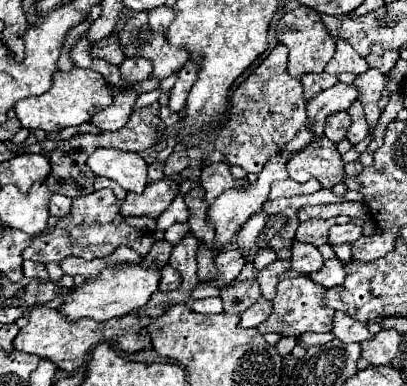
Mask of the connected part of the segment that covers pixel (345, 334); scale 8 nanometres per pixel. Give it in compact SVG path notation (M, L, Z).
M336 311L336 313L334 313L332 323L334 323L332 335L334 335L336 339L344 341L344 343L352 343L352 341L362 343L362 341L366 341L366 339L372 337L372 335L368 333L368 329L366 329L364 323L354 321L352 317L348 317L348 315L342 313L342 311Z

